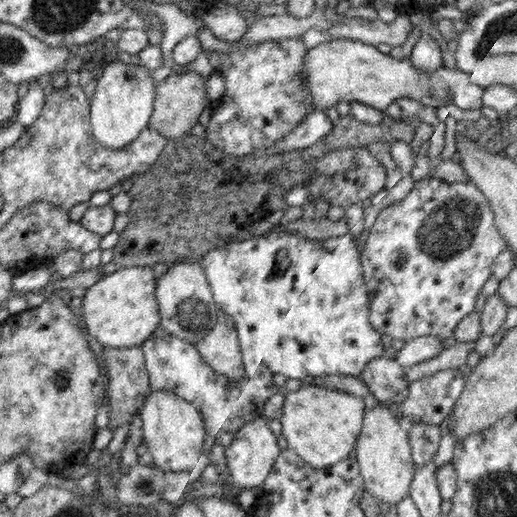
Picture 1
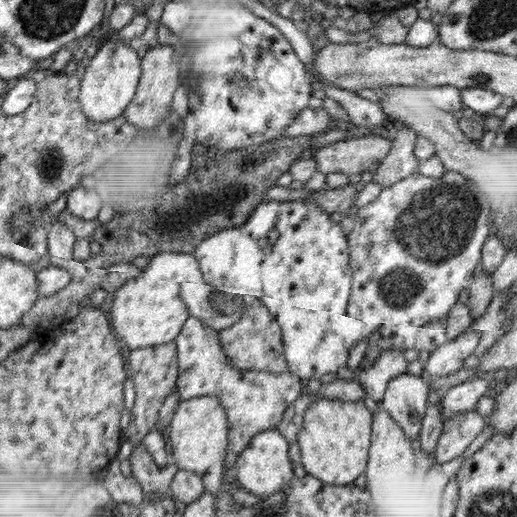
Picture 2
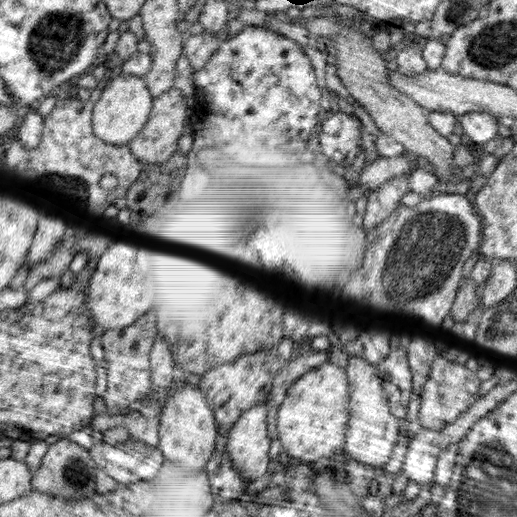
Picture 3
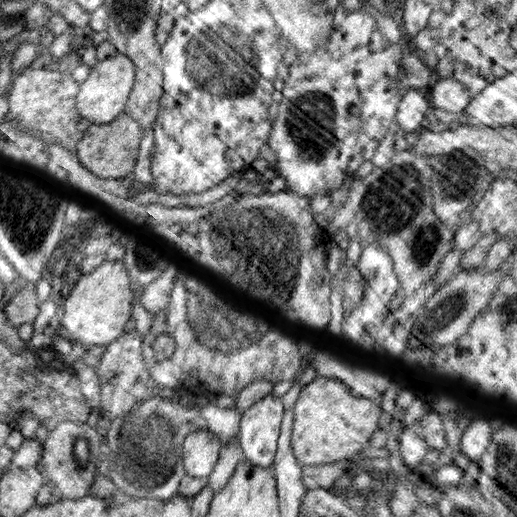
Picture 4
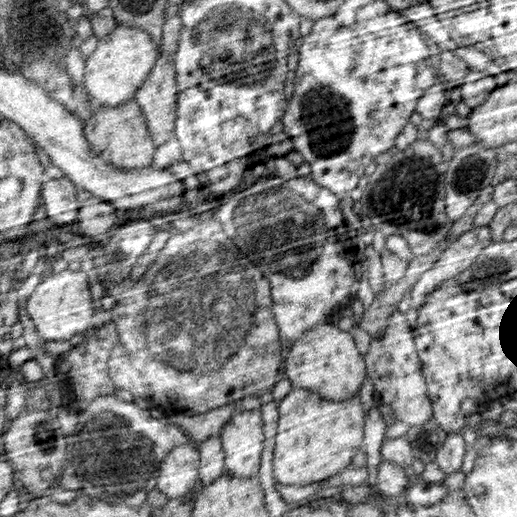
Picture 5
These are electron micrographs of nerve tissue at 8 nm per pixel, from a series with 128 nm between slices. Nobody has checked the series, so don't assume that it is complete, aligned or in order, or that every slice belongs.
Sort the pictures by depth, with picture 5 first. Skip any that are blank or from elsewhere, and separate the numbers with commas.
5, 4, 3, 2, 1

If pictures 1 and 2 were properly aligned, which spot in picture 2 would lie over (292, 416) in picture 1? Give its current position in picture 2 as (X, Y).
(310, 426)

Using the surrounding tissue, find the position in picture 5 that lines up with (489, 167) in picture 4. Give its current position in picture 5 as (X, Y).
(502, 169)

